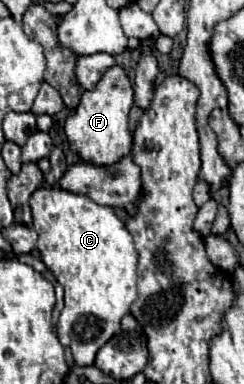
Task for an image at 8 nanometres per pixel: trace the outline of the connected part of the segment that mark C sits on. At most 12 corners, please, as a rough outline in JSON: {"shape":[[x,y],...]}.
{"shape":[[31,194],[41,260],[65,290],[57,338],[93,364],[137,300],[113,208]]}

